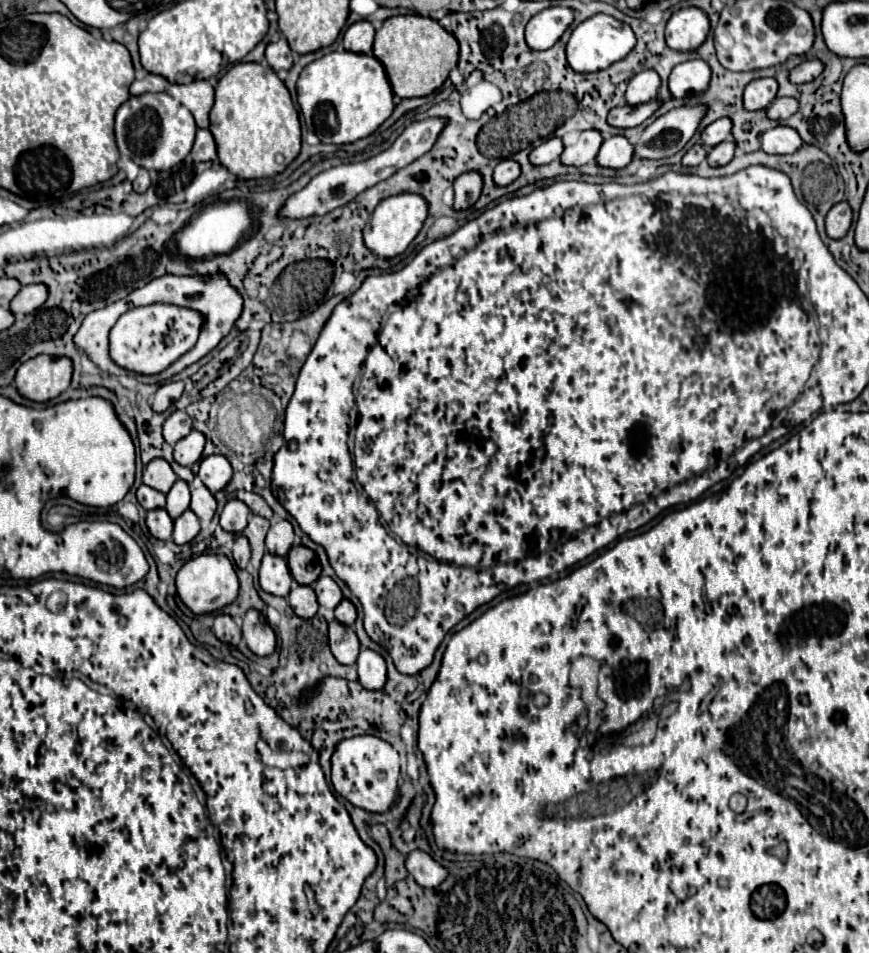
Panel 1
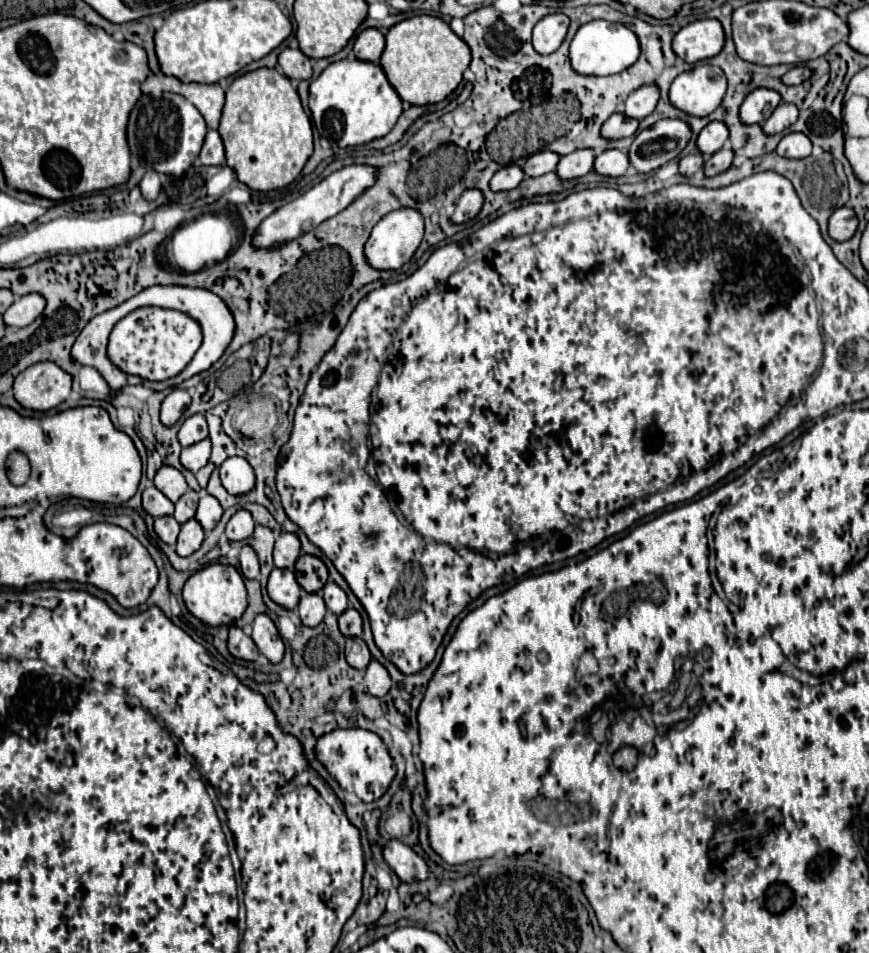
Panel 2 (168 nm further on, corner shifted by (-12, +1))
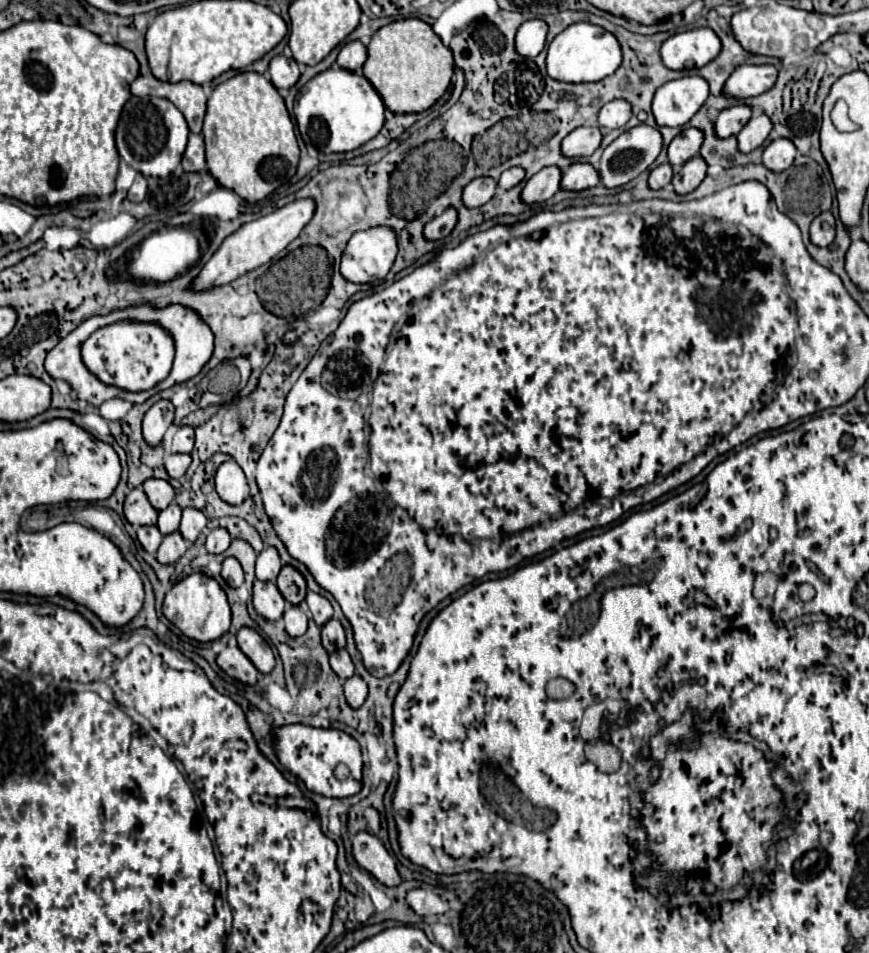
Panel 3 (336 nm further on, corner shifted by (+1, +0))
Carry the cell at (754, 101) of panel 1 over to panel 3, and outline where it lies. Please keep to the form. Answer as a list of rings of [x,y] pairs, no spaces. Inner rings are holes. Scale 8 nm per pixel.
[[[745,104],[731,106],[731,108],[723,110],[713,124],[715,136],[717,138],[729,138],[729,136],[739,134],[739,130],[749,122],[749,118],[751,118],[751,108]]]

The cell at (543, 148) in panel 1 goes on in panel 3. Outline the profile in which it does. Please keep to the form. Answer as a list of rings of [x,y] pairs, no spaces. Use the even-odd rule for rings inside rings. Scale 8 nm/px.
[[[519,166],[509,168],[509,170],[505,170],[505,172],[501,174],[501,178],[497,180],[497,188],[501,188],[501,190],[511,190],[513,186],[517,186],[517,184],[523,180],[523,176],[525,176],[525,170],[523,170],[523,168],[519,168]]]

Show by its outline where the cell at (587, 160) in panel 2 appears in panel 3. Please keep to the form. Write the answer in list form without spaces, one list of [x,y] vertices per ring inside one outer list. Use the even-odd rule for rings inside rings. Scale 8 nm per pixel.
[[[547,166],[539,170],[535,176],[531,176],[521,190],[521,202],[525,204],[539,204],[549,200],[557,190],[561,182],[561,170],[555,166]]]

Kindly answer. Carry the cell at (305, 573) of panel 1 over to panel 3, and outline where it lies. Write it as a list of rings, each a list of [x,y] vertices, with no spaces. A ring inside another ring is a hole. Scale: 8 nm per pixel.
[[[293,566],[281,568],[279,578],[277,578],[277,588],[279,588],[281,596],[293,606],[299,606],[305,600],[305,594],[307,594],[305,580]]]

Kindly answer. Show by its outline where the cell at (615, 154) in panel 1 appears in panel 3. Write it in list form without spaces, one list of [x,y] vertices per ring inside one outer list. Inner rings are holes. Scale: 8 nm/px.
[[[585,162],[569,166],[569,170],[563,172],[561,176],[561,190],[581,192],[597,184],[599,184],[599,172],[591,164],[585,164]]]

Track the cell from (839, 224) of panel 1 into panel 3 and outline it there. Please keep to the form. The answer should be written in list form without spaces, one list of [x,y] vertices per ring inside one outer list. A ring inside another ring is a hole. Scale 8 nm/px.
[[[821,212],[811,222],[811,242],[815,246],[829,246],[835,238],[835,218],[831,212]]]

